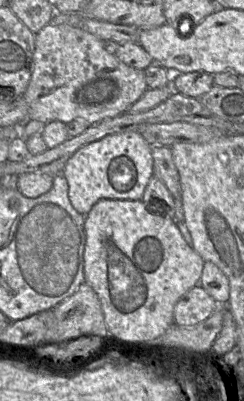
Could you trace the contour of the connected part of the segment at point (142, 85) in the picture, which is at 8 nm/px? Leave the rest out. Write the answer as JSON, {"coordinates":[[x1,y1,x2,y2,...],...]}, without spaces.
{"coordinates":[[49,23,35,34,33,72,22,97,28,104,28,120,67,124,79,119,91,125,128,111,147,89,144,70,121,62,115,54,106,51,103,40,80,28]]}

